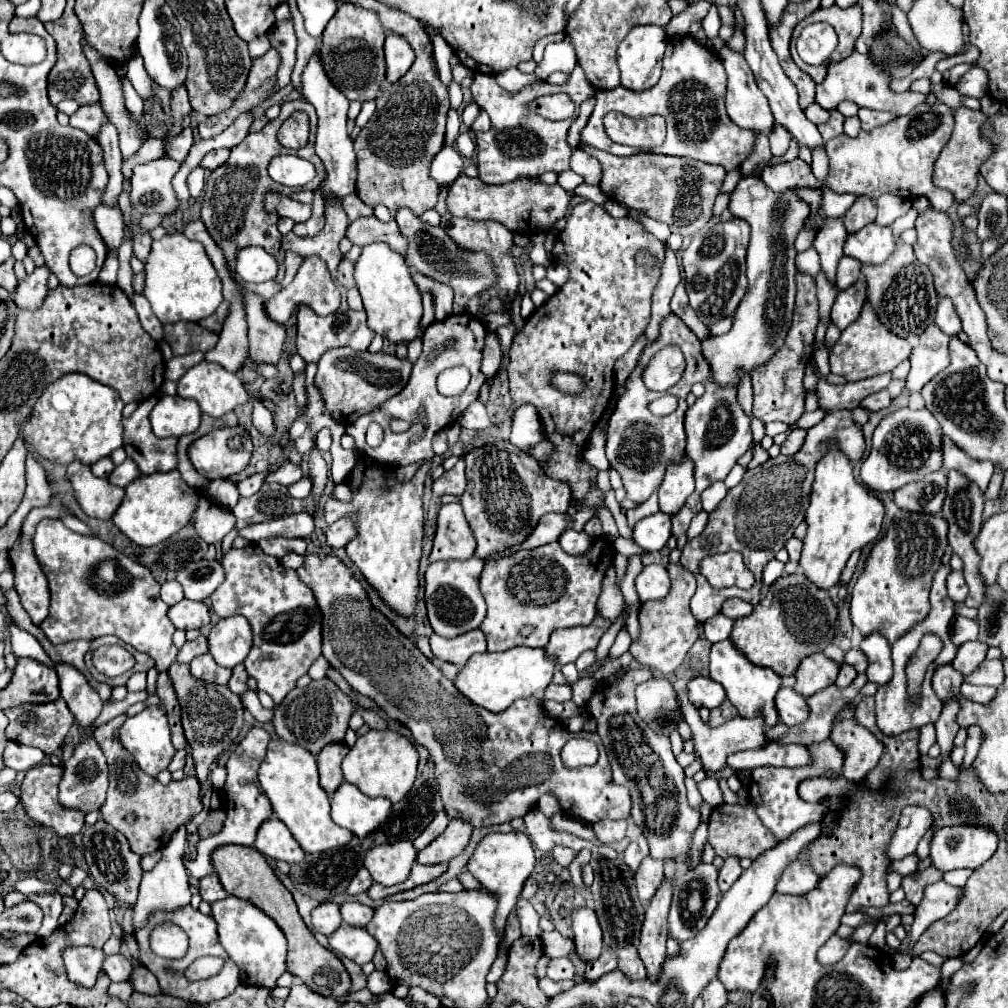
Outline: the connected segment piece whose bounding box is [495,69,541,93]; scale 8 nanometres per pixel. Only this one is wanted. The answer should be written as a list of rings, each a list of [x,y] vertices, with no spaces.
[[[507,69],[507,71],[503,71],[503,73],[497,73],[495,77],[497,77],[497,83],[499,83],[503,89],[511,91],[511,93],[517,91],[517,89],[521,89],[523,85],[529,85],[529,83],[533,83],[533,81],[541,81],[541,79],[533,79],[533,75],[521,73],[519,69]]]

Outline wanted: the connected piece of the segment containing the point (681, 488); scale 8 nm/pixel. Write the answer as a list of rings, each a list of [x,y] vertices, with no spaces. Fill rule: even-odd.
[[[689,457],[681,461],[681,465],[669,465],[669,473],[665,473],[665,481],[659,487],[659,507],[663,513],[675,515],[693,493],[693,463]]]

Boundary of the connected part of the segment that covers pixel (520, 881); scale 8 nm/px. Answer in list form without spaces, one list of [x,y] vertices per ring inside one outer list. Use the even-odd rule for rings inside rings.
[[[489,833],[483,837],[483,841],[477,845],[473,857],[469,859],[469,873],[473,873],[481,885],[489,891],[495,891],[499,895],[499,905],[495,911],[495,931],[501,935],[499,937],[499,955],[495,959],[495,963],[489,969],[487,981],[495,983],[499,981],[499,977],[505,971],[507,965],[507,953],[503,951],[503,941],[505,941],[505,919],[511,913],[511,909],[515,907],[517,895],[521,893],[525,881],[529,879],[531,871],[535,867],[535,853],[533,853],[533,843],[529,841],[529,837],[525,833]]]

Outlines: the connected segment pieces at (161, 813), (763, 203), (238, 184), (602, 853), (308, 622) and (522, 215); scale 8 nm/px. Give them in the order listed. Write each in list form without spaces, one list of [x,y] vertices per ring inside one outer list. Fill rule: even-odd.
[[[119,715],[117,719],[111,719],[109,723],[101,725],[99,729],[95,729],[93,739],[97,741],[97,745],[101,747],[101,751],[107,757],[109,763],[109,791],[107,791],[107,801],[101,807],[103,819],[113,825],[115,829],[121,829],[121,833],[125,833],[125,837],[131,843],[131,849],[139,855],[147,855],[153,853],[157,849],[163,849],[171,835],[185,825],[187,817],[193,817],[201,811],[201,785],[197,787],[197,777],[185,777],[181,781],[171,781],[167,787],[161,785],[155,777],[149,777],[145,773],[141,773],[141,769],[137,769],[137,763],[133,761],[133,757],[129,757],[129,753],[125,753],[125,749],[121,749],[117,745],[117,729],[123,725],[125,715]],[[127,813],[135,813],[137,821],[133,825],[129,825],[125,821]]]
[[[755,177],[739,179],[729,197],[729,211],[733,213],[733,217],[741,217],[751,225],[747,259],[749,289],[737,307],[731,331],[721,337],[703,341],[703,355],[709,361],[711,377],[719,387],[739,387],[741,371],[751,375],[783,347],[787,331],[791,327],[795,303],[797,251],[793,247],[793,241],[805,225],[805,217],[809,215],[809,207],[803,201],[797,201],[793,189],[787,189],[785,193],[773,193],[761,179]]]
[[[297,99],[297,101],[287,101],[281,105],[281,115],[275,121],[269,121],[259,133],[249,133],[245,137],[245,141],[241,145],[237,145],[235,149],[231,149],[231,157],[225,165],[217,167],[215,171],[211,171],[211,175],[205,181],[205,189],[203,189],[203,203],[201,203],[201,219],[209,231],[209,235],[213,237],[213,241],[221,247],[229,271],[235,273],[235,259],[237,253],[245,247],[251,245],[259,245],[259,247],[274,247],[269,251],[275,255],[281,248],[281,233],[277,231],[277,217],[265,213],[263,205],[261,205],[261,197],[269,192],[280,192],[290,196],[293,192],[300,191],[300,188],[291,188],[284,185],[277,185],[269,175],[267,175],[267,167],[271,163],[271,159],[275,155],[283,153],[281,143],[277,141],[277,131],[281,127],[281,123],[295,111],[305,111],[309,115],[309,125],[311,125],[311,139],[315,135],[315,125],[317,125],[317,115],[315,115],[315,107],[305,101],[305,99]]]
[[[591,845],[591,861],[589,865],[595,871],[595,881],[589,887],[589,907],[597,913],[601,931],[603,931],[603,943],[617,955],[619,965],[617,969],[623,973],[645,973],[643,961],[637,955],[639,947],[639,933],[643,925],[643,907],[637,897],[637,887],[633,879],[633,871],[629,865],[621,859],[621,855],[611,849],[609,845]]]
[[[253,543],[223,553],[221,565],[227,577],[213,593],[211,609],[219,617],[231,617],[235,613],[247,617],[253,627],[253,649],[245,659],[247,673],[257,681],[257,689],[271,695],[279,705],[295,687],[297,679],[321,655],[321,609],[311,587],[299,579],[297,571],[285,569],[279,559],[261,553]]]
[[[459,175],[449,187],[447,209],[457,217],[491,219],[503,223],[511,231],[523,231],[527,235],[541,229],[551,229],[553,223],[567,215],[567,207],[573,193],[567,193],[559,185],[543,185],[535,179],[521,179],[505,185],[487,185],[479,179]]]

